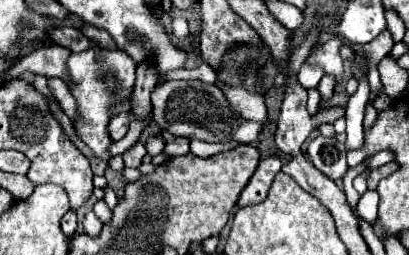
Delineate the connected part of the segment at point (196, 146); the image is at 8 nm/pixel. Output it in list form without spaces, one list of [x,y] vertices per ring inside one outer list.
[[[191,140],[191,152],[195,154],[195,156],[209,156],[209,154],[217,154],[217,152],[221,152],[221,150],[227,150],[227,148],[235,148],[235,146],[239,146],[237,142],[231,142],[231,144],[205,144],[205,142],[201,142],[201,140]]]

